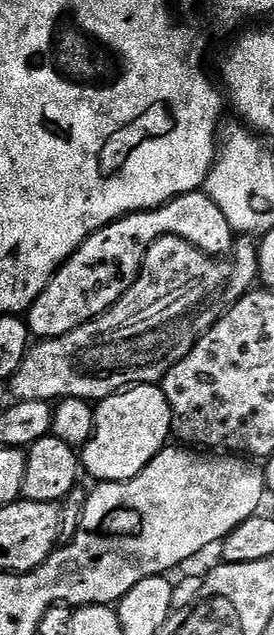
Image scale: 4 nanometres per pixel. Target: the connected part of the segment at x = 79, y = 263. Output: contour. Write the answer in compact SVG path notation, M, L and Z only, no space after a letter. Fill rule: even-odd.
M207 192L183 194L164 206L156 207L155 210L142 210L139 214L128 214L125 218L120 218L117 222L112 222L109 226L104 226L98 232L91 234L74 251L71 258L57 270L46 289L32 301L26 311L29 331L40 340L66 336L66 332L77 330L82 324L92 321L93 318L99 318L101 314L112 309L112 305L119 302L125 292L136 283L148 249L155 244L156 239L163 238L166 234L186 236L189 244L213 256L231 255L238 241L238 235L235 230L232 230L230 220L226 220L222 208L214 204L214 200Z

